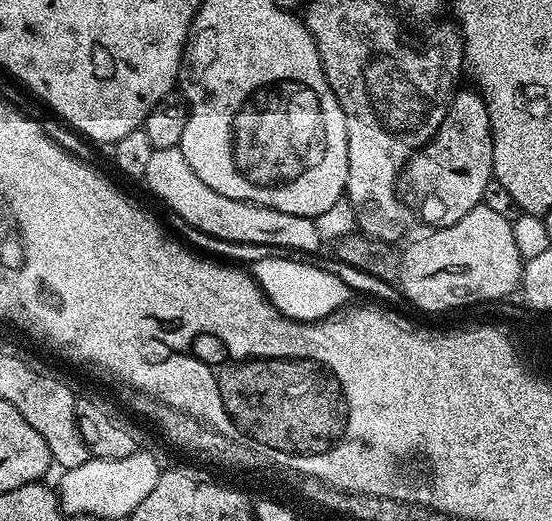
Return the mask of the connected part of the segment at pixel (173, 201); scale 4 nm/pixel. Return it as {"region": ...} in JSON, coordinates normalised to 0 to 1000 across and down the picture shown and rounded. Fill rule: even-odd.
{"region":[[[295,284],[279,288],[266,330],[259,344],[277,363],[288,386],[299,388],[306,403],[315,403],[326,424],[382,455],[415,464],[446,464],[451,470],[504,470],[531,480],[547,478],[571,486],[583,478],[582,441],[576,428],[556,415],[527,415],[527,407],[505,407],[498,399],[464,395],[460,388],[418,384],[389,361],[375,361],[353,330],[346,330],[346,315],[339,315],[339,299],[324,284]]]}

